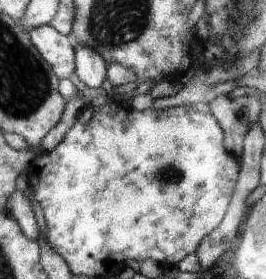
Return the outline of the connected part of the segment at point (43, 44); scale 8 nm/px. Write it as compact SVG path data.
M49 24L30 29L27 33L59 81L61 78L69 78L75 69L74 42L71 37L64 36Z

